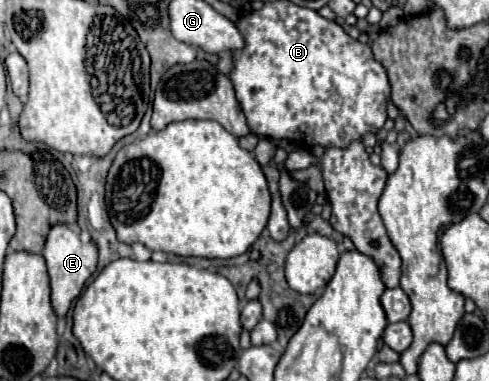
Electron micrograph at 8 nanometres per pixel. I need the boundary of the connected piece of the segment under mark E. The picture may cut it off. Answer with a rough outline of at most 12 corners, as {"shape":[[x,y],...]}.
{"shape":[[51,228],[43,258],[51,304],[65,320],[97,268],[79,228]]}

